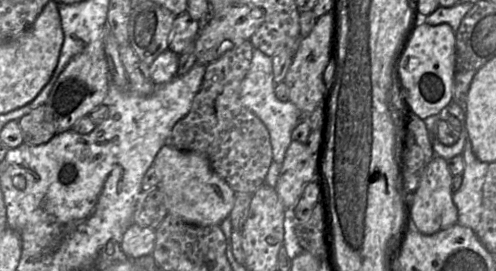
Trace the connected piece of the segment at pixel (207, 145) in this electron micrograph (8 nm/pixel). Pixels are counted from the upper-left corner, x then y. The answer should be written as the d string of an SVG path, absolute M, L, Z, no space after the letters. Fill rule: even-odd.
M246 40L206 66L202 85L193 99L189 112L174 125L165 141L165 145L181 151L195 151L206 154L212 170L223 178L235 193L253 194L259 189L264 184L273 161L267 127L254 113L241 104L239 98L241 83L251 66L253 50L254 47L250 40Z

